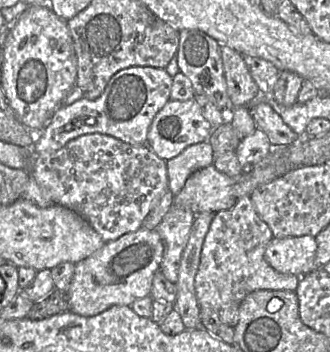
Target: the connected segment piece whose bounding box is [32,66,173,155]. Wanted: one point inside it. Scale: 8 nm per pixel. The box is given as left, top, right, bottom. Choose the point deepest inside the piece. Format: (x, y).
(125, 110)

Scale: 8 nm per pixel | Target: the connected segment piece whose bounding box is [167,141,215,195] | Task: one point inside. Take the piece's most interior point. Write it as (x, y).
(197, 156)

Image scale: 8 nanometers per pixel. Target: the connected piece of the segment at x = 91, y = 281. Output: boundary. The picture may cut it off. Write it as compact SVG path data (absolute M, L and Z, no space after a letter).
M144 227L106 242L102 248L75 264L67 290L68 310L80 316L95 316L114 305L130 306L134 301L149 296L163 252L164 244L159 233Z

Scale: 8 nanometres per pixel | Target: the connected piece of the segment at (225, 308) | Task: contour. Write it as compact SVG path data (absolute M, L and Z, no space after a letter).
M243 196L233 207L215 213L203 242L200 264L194 281L199 309L212 308L223 323L234 327L239 318L240 303L249 293L256 290L295 291L300 278L277 272L265 258L265 250L273 238L271 229L257 214L250 196Z

